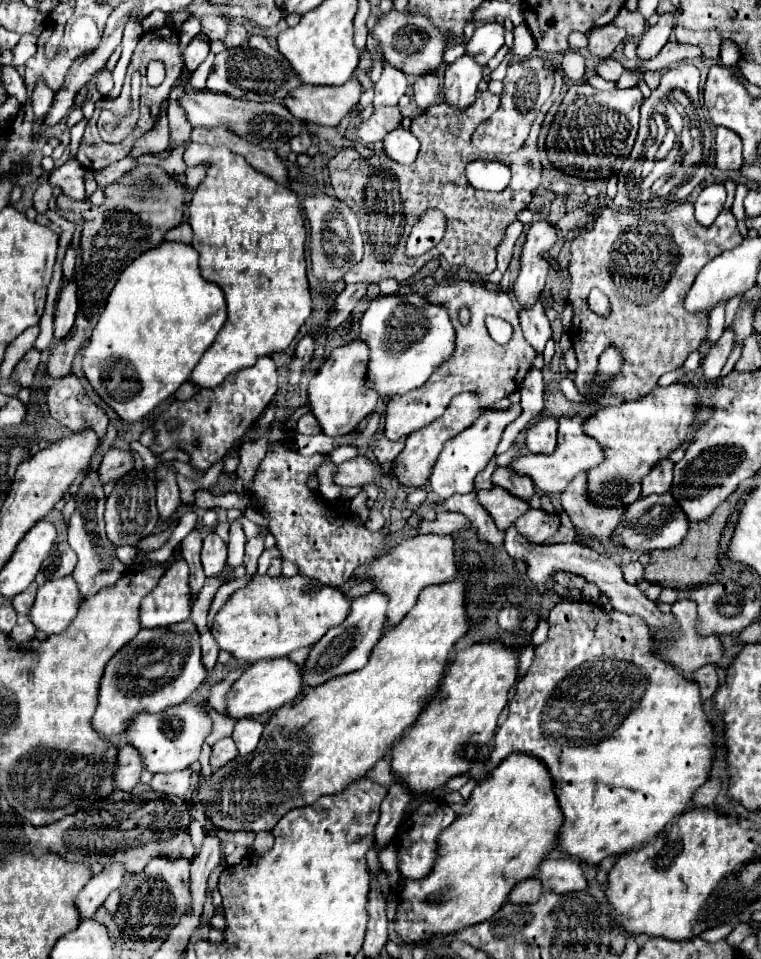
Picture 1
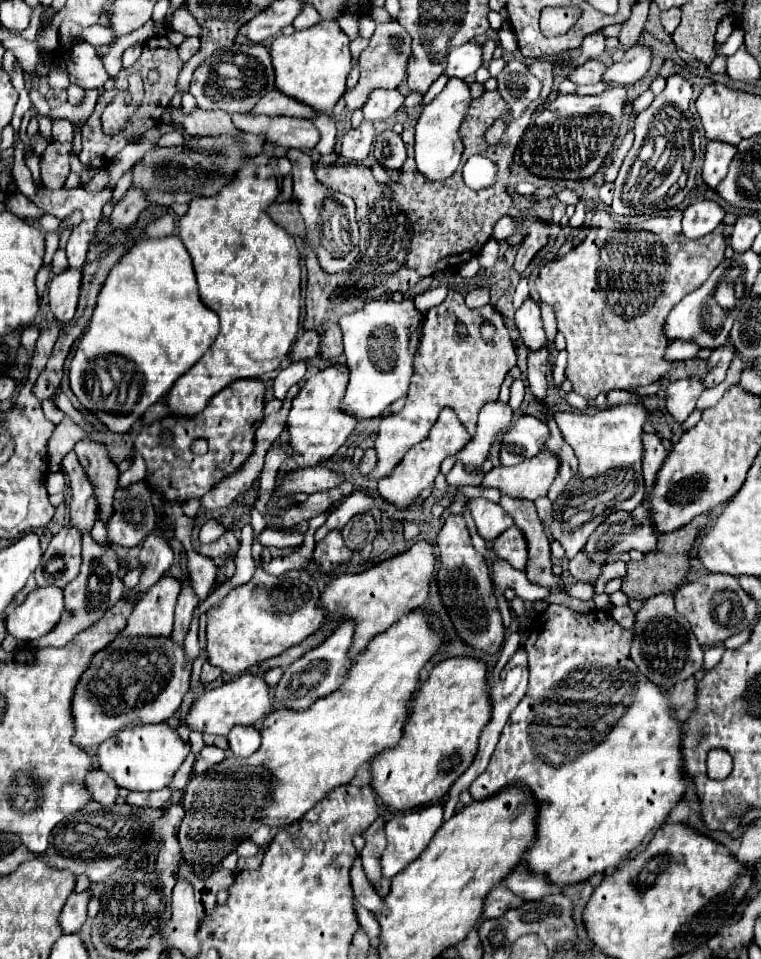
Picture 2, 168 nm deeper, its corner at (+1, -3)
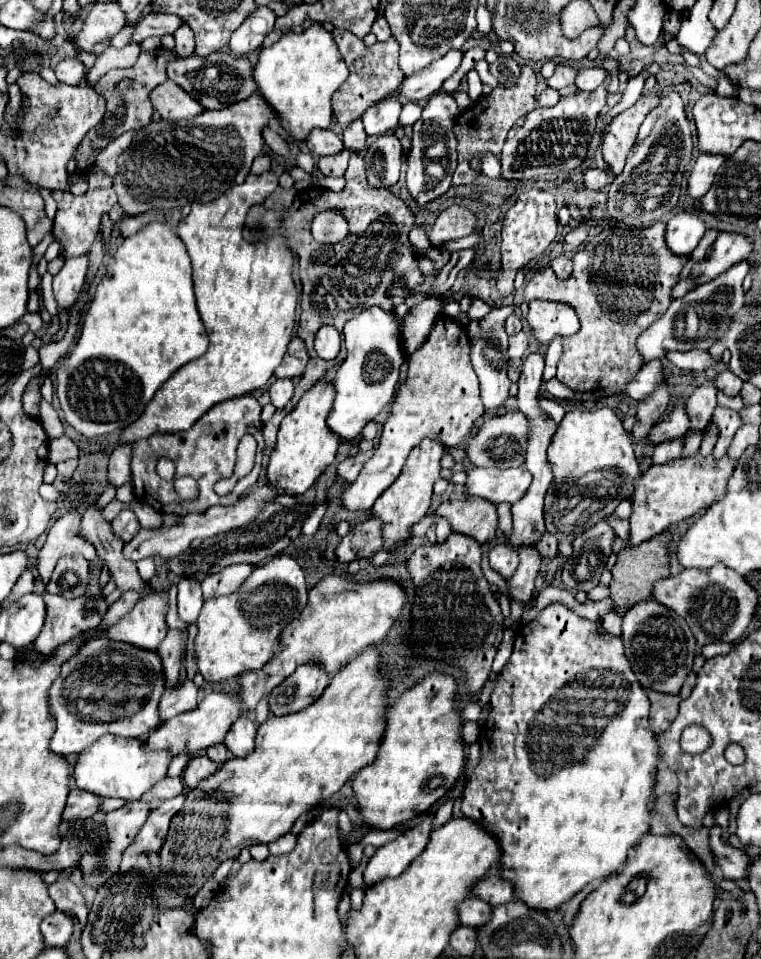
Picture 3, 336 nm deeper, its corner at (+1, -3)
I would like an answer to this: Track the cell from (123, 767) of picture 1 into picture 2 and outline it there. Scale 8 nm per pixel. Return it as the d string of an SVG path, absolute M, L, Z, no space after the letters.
M91 771L87 775L87 787L93 793L93 799L103 805L113 805L119 797L119 787L115 787L115 781L105 771Z

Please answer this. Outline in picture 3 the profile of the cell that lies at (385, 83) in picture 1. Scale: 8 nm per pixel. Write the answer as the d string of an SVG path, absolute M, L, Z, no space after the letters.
M389 97L385 103L379 103L377 107L371 107L365 111L363 125L365 125L365 133L367 137L375 137L375 135L383 135L389 129L397 127L399 121L399 113L401 113L401 103L397 97Z

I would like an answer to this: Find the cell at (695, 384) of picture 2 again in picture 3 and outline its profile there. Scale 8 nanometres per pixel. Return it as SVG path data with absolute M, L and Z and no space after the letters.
M679 399L673 413L665 415L663 421L659 421L655 427L651 427L651 431L647 435L647 441L653 443L653 445L659 445L663 441L677 439L685 431L687 431L687 413L685 413L685 403Z

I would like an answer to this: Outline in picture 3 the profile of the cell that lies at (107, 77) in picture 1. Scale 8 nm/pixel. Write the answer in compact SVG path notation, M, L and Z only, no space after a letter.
M61 59L55 65L55 75L61 83L79 85L83 81L83 63L79 59Z

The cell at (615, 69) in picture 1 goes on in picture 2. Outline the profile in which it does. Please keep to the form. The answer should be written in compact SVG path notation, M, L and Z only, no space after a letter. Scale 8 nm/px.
M589 59L585 61L581 67L573 69L569 73L569 79L577 85L585 85L585 83L599 83L603 79L603 71L607 71L607 65L597 61L597 59Z

